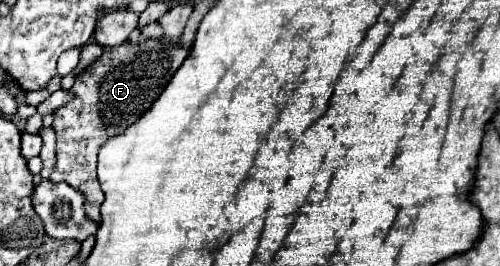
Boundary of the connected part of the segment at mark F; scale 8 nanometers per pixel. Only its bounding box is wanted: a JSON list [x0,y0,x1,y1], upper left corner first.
[50,41,188,223]

